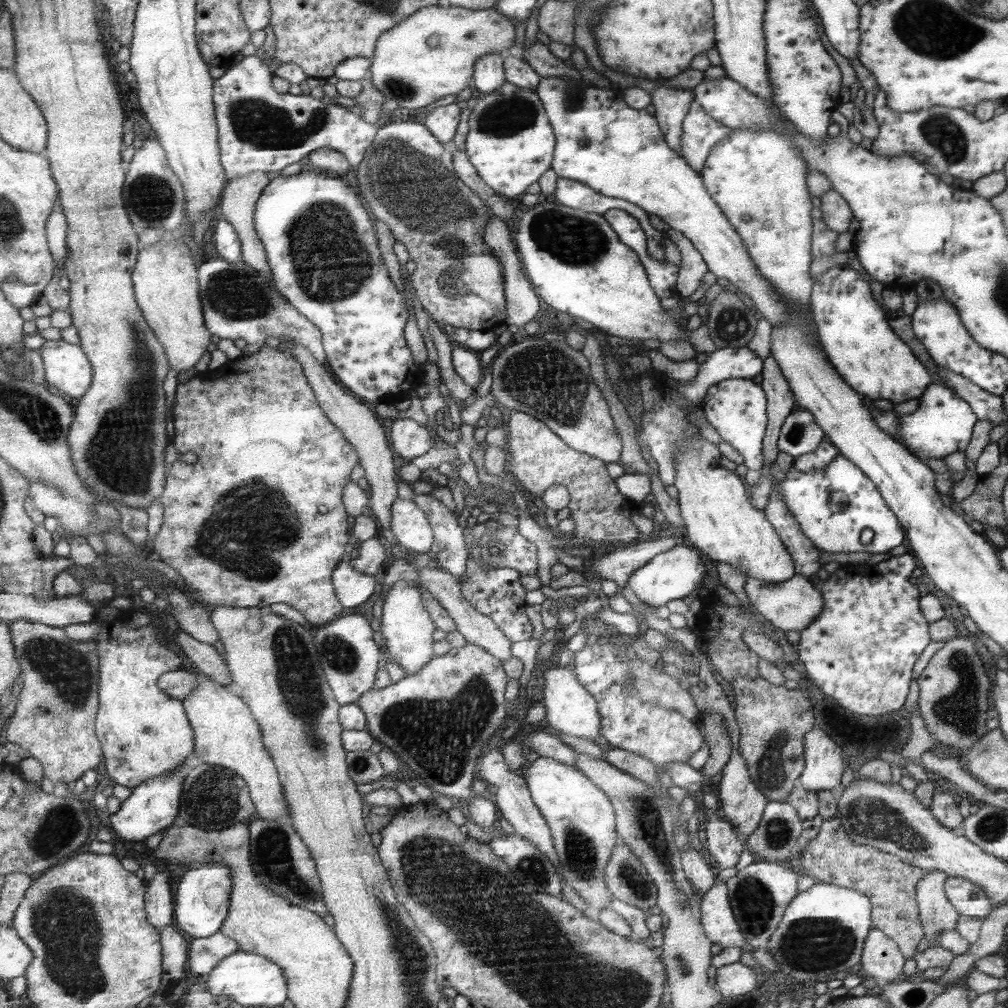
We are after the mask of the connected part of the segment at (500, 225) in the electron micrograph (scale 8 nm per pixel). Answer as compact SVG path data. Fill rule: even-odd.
M493 218L487 226L487 234L485 234L485 242L489 244L489 248L493 250L493 254L497 256L497 260L503 266L503 274L505 274L505 294L507 294L507 302L509 302L509 318L507 318L507 326L515 324L517 328L527 326L529 322L533 322L533 318L539 314L541 310L541 296L539 292L535 292L531 280L527 278L527 272L523 268L523 260L517 252L517 244L513 244L515 240L511 240L511 232L507 228L507 224L499 218Z

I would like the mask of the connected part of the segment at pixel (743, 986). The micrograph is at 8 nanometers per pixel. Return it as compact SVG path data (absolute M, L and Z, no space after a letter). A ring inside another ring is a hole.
M741 962L723 966L715 974L715 986L721 990L723 998L735 998L749 994L755 988L755 974L753 968L743 966Z

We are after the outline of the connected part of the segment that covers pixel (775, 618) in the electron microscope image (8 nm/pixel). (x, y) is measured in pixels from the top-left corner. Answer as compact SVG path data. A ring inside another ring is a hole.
M793 576L789 582L779 582L779 584L765 584L761 580L749 578L745 582L745 592L749 602L753 604L753 612L759 612L765 620L769 620L775 630L779 632L803 632L807 630L807 626L819 618L819 614L825 608L825 598L819 592L819 586L813 586L811 580L807 580L805 576Z

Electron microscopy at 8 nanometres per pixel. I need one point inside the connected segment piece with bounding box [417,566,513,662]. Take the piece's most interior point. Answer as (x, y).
(479, 629)

